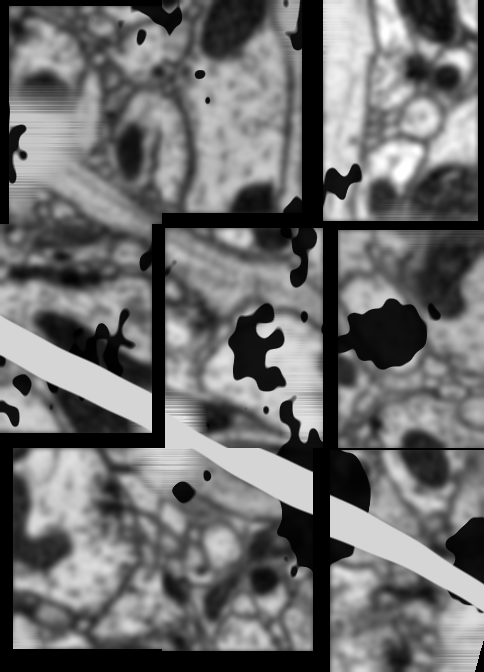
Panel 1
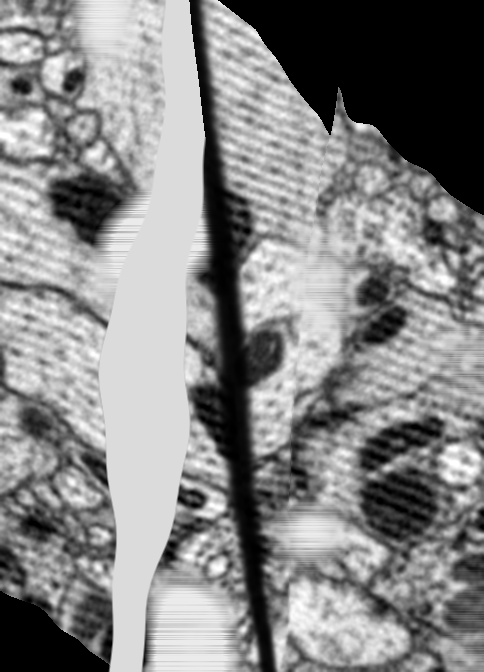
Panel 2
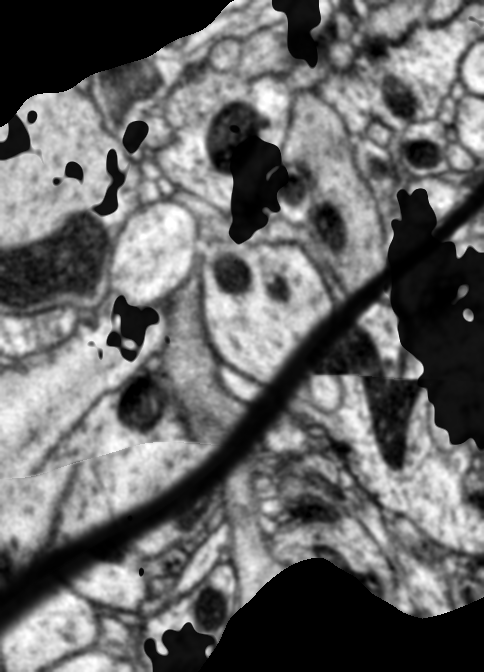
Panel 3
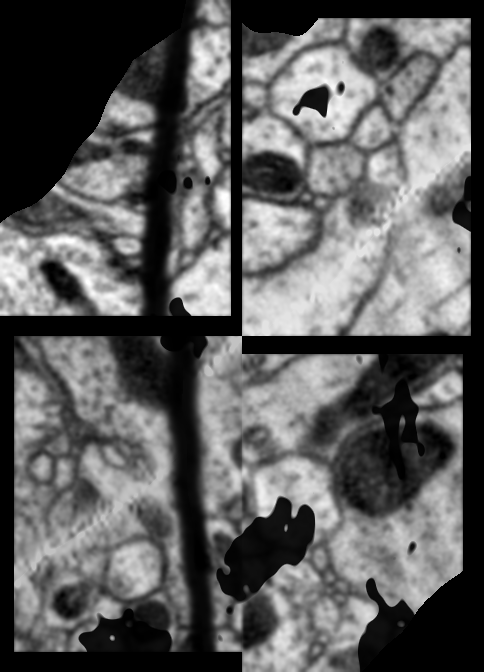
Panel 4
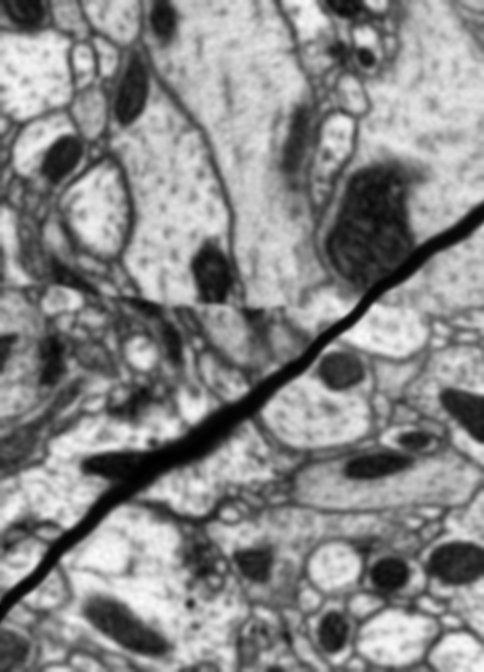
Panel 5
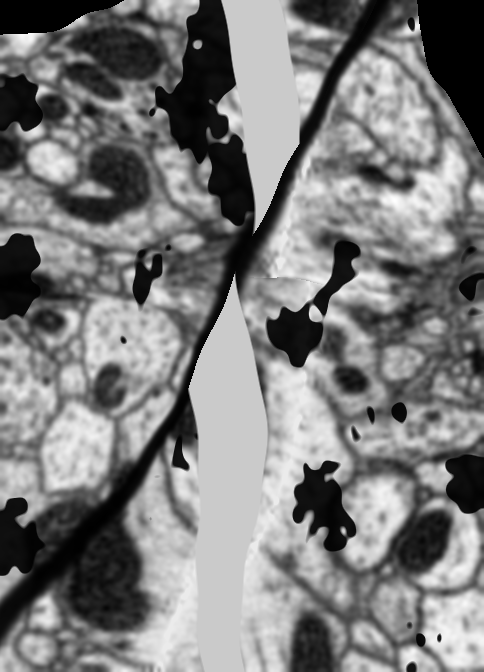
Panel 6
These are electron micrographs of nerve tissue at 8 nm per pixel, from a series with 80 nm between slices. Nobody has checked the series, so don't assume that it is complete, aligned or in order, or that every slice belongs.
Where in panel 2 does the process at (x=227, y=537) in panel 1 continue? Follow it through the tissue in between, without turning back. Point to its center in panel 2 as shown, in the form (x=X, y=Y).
(x=461, y=464)

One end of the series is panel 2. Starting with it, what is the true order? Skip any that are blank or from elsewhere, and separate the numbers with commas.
2, 6, 4, 5, 3, 1

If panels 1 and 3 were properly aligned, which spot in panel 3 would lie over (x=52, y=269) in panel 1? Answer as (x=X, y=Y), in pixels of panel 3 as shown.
(x=344, y=468)

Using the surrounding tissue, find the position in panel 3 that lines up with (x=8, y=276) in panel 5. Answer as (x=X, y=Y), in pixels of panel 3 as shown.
(x=240, y=528)

